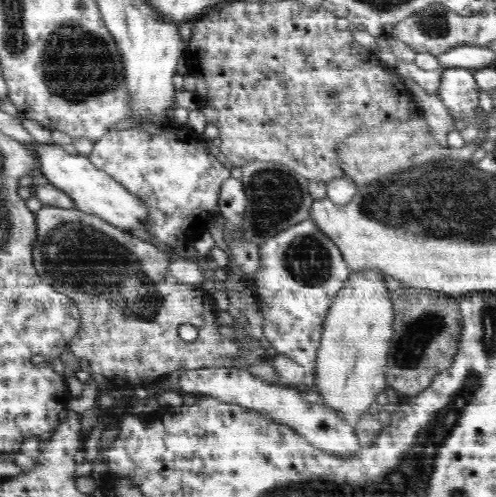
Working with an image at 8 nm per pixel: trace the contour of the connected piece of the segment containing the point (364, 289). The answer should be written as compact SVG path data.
M378 269L351 272L324 320L324 330L316 356L314 366L316 378L312 395L320 399L324 405L340 411L344 419L354 428L359 418L368 413L368 408L376 400L378 393L388 386L385 379L387 356L393 339L395 320L391 292L386 287L384 279L385 274Z

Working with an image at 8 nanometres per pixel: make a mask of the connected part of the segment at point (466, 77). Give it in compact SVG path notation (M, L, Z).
M446 68L442 73L437 96L455 122L467 122L475 126L480 89L474 77L474 70Z

